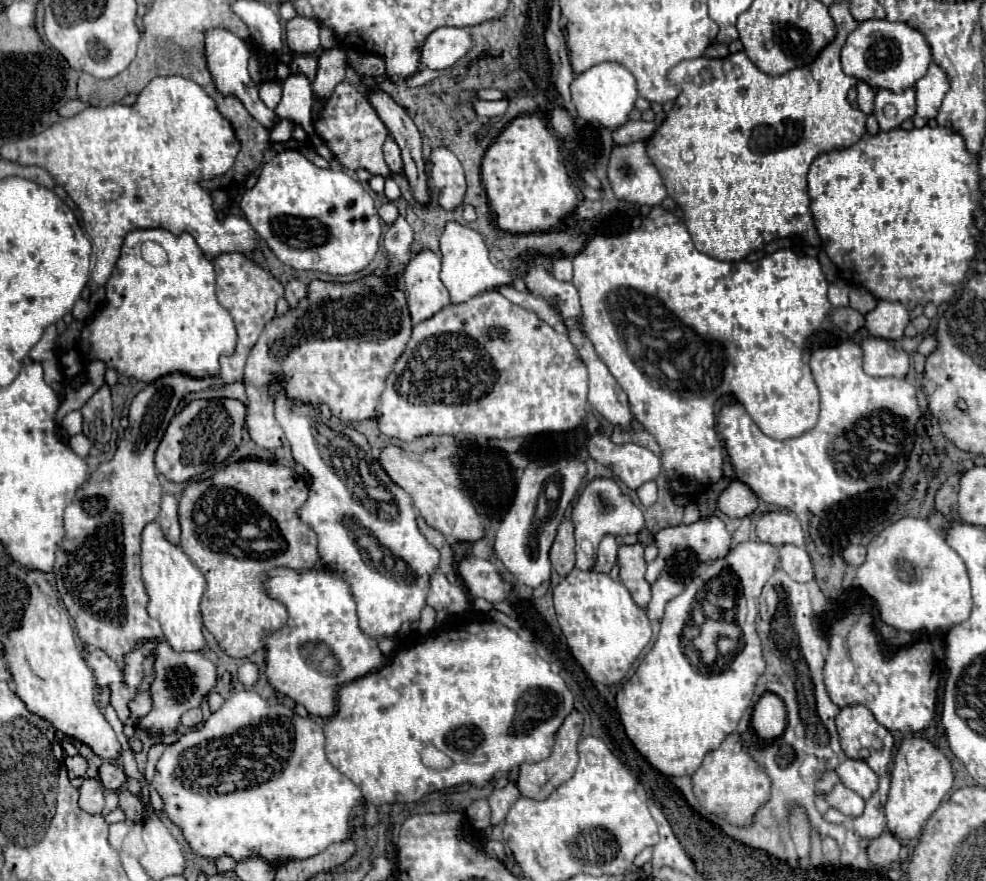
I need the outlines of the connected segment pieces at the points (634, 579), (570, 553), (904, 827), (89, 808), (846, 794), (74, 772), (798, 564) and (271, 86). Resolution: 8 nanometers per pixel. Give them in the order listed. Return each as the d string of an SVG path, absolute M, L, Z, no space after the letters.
M639 542L619 544L617 564L619 564L619 580L631 592L635 604L645 608L647 602L651 600L651 586L645 580L647 562L643 560L643 546Z
M563 520L557 528L555 542L549 550L549 560L559 576L567 576L575 566L575 538L571 520Z
M907 738L901 742L891 770L891 790L885 802L887 830L899 840L913 840L921 834L927 818L939 808L941 800L953 786L951 762L945 754L923 738Z
M93 778L83 780L83 786L79 788L79 792L81 792L79 796L81 810L89 814L99 814L103 810L105 800L103 800L103 786L99 780L93 780Z
M837 784L837 786L829 792L829 796L825 796L825 800L827 800L829 806L837 808L839 812L843 812L847 818L857 818L857 816L861 816L863 810L865 810L865 800L863 800L857 792L849 790L849 788L843 786L843 784Z
M77 754L77 756L67 756L67 758L65 758L65 766L67 766L67 770L69 770L69 778L71 778L71 780L83 776L85 770L87 770L87 762L85 762L85 758L83 758L81 754Z
M781 544L777 566L797 582L811 582L813 566L805 548L799 548L793 544Z
M279 80L277 82L263 82L259 88L259 96L269 108L275 108L281 100L281 82Z

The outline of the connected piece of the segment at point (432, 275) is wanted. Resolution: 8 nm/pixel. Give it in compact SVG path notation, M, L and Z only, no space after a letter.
M431 250L417 252L405 266L403 282L413 322L423 322L449 306L449 292L439 280L441 258Z

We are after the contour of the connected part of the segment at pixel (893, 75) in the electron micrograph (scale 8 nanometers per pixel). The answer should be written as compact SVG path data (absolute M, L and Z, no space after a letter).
M867 20L861 22L847 38L841 50L841 66L845 74L867 82L871 88L885 88L901 92L911 88L919 78L925 76L931 64L931 48L921 32L913 30L903 22L889 20Z

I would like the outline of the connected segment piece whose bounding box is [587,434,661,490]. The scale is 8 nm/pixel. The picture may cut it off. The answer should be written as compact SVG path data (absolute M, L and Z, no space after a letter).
M593 434L587 438L587 452L593 460L611 466L615 476L623 480L631 490L639 488L643 482L655 480L661 472L661 460L645 446L617 446L603 434Z

